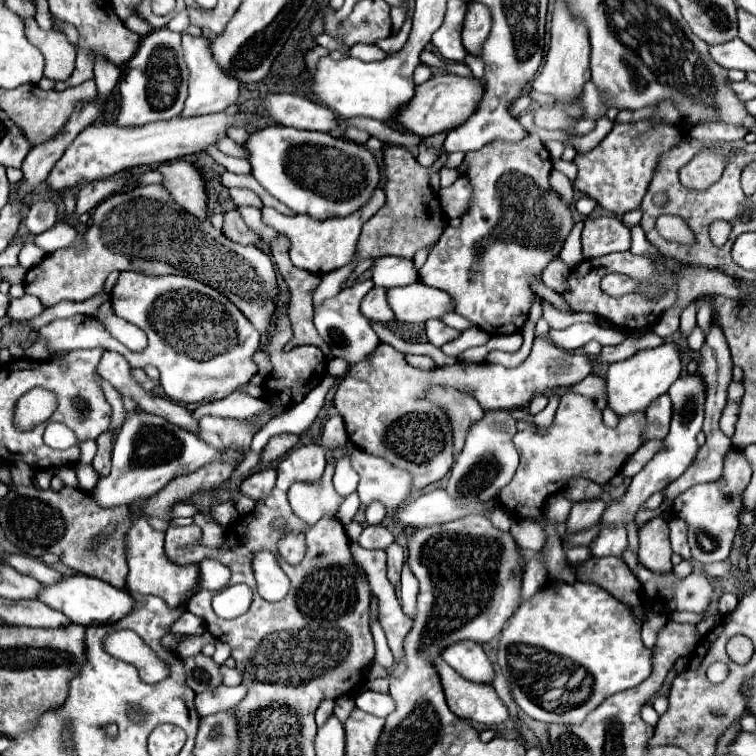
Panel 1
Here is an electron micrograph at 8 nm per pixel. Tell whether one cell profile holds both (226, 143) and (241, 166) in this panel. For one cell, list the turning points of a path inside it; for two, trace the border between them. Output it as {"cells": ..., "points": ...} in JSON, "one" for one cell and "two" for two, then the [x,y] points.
{"cells":"two","points":[[216,146],[218,149],[221,149],[225,154],[236,156],[242,159],[248,159]]}

